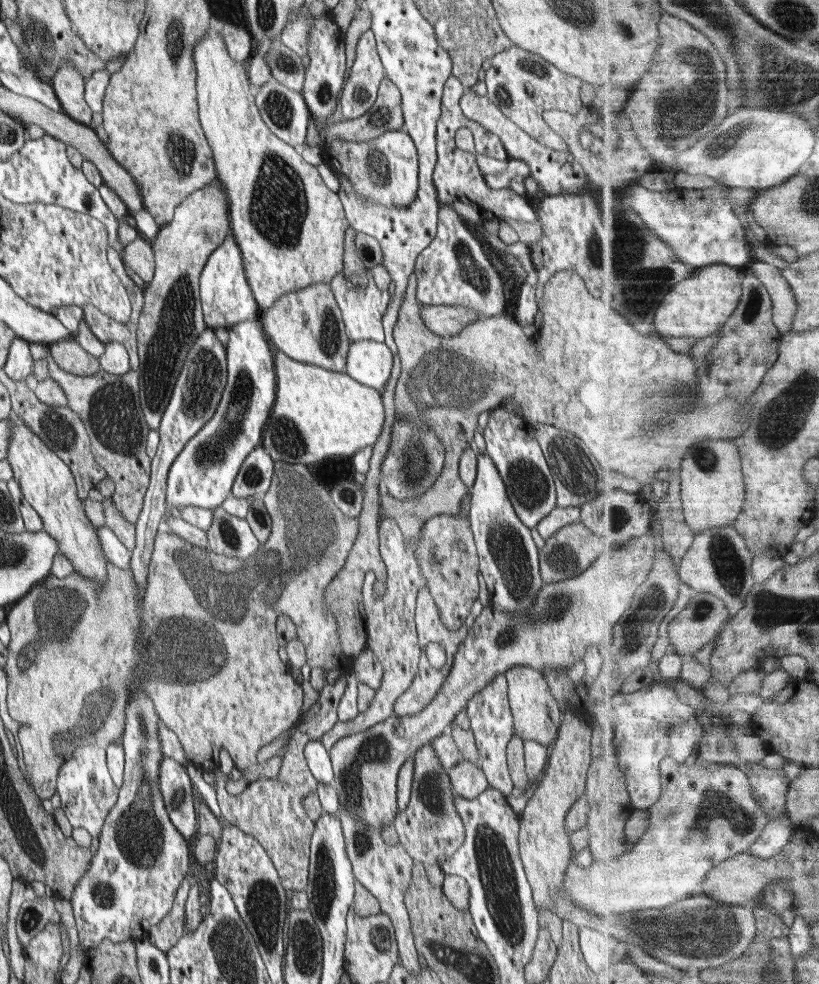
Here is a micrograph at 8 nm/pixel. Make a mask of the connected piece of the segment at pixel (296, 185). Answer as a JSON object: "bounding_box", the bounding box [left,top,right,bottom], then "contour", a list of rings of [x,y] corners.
{"bounding_box":[193,20,349,309],"contour":[[[213,20],[213,24],[208,30],[196,41],[194,47],[193,59],[195,62],[197,77],[197,105],[199,106],[199,119],[201,122],[201,130],[204,132],[208,144],[213,150],[213,159],[217,170],[217,179],[223,186],[225,193],[228,195],[229,200],[229,217],[231,222],[231,230],[244,262],[244,270],[248,284],[250,285],[252,294],[260,309],[270,308],[274,306],[276,300],[289,292],[296,292],[302,290],[312,284],[323,282],[330,284],[331,280],[337,274],[343,271],[343,256],[345,251],[345,236],[349,229],[348,219],[345,217],[345,210],[339,194],[332,192],[327,184],[323,181],[318,168],[314,165],[308,164],[300,153],[299,148],[295,148],[287,144],[287,142],[280,141],[269,129],[268,125],[261,117],[260,111],[257,108],[255,101],[255,92],[251,87],[247,75],[247,63],[239,63],[233,61],[233,58],[228,54],[227,46],[225,45],[220,26]]]}

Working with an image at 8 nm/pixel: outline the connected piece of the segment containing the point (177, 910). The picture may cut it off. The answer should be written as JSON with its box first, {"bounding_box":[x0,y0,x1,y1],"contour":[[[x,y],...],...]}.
{"bounding_box":[147,877,190,953],"contour":[[[184,877],[180,888],[176,890],[176,897],[169,913],[156,925],[150,926],[147,938],[153,946],[164,953],[168,953],[172,947],[186,933],[186,901],[190,892],[190,882]]]}

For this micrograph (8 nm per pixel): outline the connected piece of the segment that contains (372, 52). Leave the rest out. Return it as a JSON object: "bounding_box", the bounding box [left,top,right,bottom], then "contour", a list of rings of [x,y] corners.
{"bounding_box":[340,29,385,119],"contour":[[[368,29],[358,40],[354,64],[348,72],[348,80],[343,84],[340,110],[345,119],[362,116],[374,104],[385,75],[375,34]]]}

